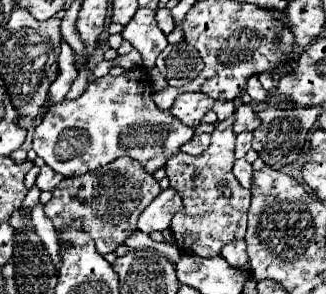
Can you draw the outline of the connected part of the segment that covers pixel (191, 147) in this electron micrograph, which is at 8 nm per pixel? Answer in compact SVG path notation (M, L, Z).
M201 133L201 135L193 135L191 141L181 145L181 151L189 153L189 155L199 155L201 151L205 151L205 145L209 145L209 135Z

